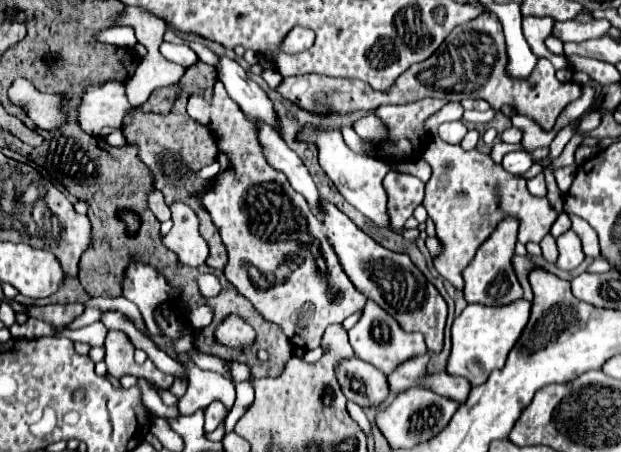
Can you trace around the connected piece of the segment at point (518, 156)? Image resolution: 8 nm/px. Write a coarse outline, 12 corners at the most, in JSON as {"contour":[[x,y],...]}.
{"contour":[[510,152],[502,166],[510,174],[524,174],[532,166],[530,152]]}

